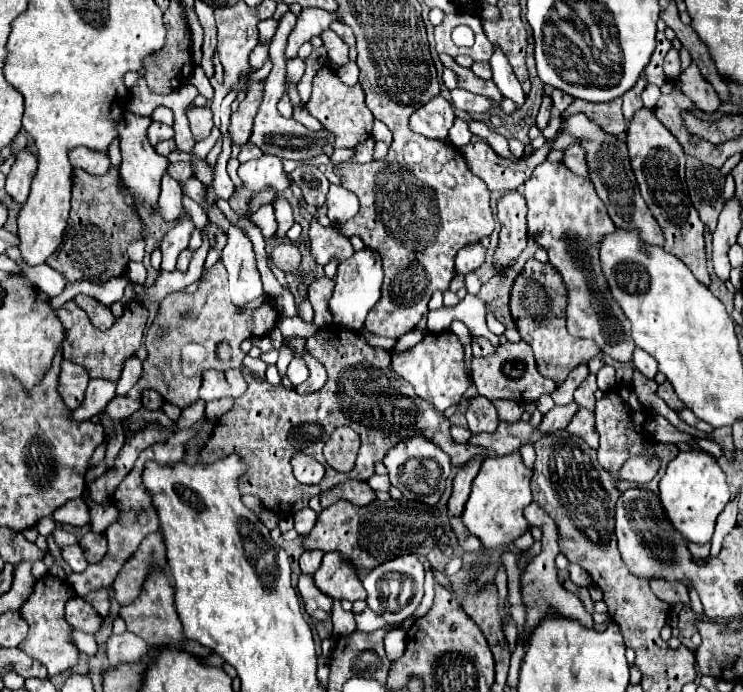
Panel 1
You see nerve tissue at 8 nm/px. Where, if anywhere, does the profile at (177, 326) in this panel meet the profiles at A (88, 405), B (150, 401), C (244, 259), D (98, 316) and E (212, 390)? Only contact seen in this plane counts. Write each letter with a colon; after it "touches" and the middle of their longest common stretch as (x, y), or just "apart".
A: touches (109, 401)
B: touches (152, 388)
C: touches (227, 286)
D: apart
E: touches (201, 377)

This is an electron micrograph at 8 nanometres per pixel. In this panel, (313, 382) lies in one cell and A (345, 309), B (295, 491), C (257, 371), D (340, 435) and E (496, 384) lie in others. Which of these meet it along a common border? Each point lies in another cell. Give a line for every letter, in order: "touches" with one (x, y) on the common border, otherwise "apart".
A: apart
B: touches (325, 372)
C: apart
D: apart
E: apart

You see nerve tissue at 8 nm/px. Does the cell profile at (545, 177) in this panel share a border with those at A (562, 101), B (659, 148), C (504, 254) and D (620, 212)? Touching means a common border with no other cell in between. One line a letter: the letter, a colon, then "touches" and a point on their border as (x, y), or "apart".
A: apart
B: apart
C: touches (526, 212)
D: touches (602, 202)

